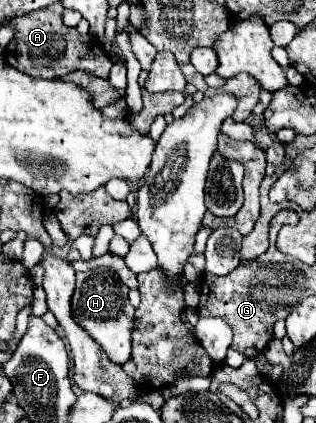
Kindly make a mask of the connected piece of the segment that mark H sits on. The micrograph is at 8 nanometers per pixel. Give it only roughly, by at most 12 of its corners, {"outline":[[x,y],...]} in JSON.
{"outline":[[110,269],[76,273],[78,325],[122,365],[134,307]]}

